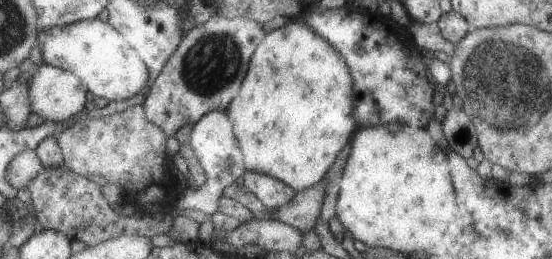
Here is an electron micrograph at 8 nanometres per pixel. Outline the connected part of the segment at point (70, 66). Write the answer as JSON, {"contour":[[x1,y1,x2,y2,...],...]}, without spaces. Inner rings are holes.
{"contour":[[95,18,43,29,39,33,38,44,43,49,45,64,76,73,92,95,108,101,127,101,147,91,151,73,144,58,109,21]]}

